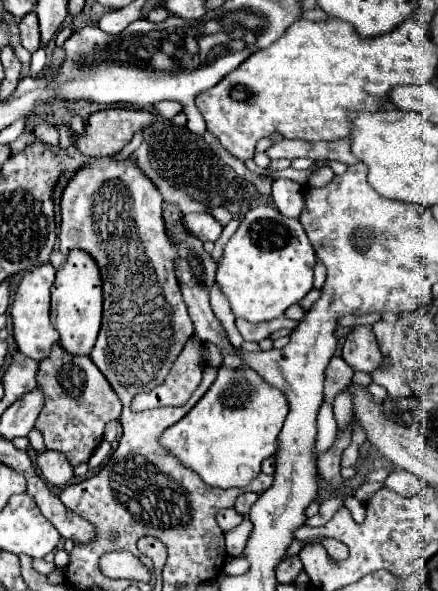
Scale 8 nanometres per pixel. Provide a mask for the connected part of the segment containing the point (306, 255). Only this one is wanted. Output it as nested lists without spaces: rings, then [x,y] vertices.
[[[257,206],[243,216],[237,232],[231,236],[223,250],[223,258],[217,266],[217,284],[221,292],[227,296],[231,310],[235,316],[241,316],[249,322],[265,322],[283,316],[283,312],[291,306],[301,302],[305,294],[313,286],[313,266],[315,266],[315,252],[305,236],[305,230],[297,218],[283,216],[277,208],[271,206]]]

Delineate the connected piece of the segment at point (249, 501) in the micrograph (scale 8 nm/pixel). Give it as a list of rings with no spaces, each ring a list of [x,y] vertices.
[[[253,492],[253,494],[241,494],[241,496],[237,498],[237,502],[235,502],[235,510],[237,510],[239,514],[247,516],[249,510],[251,510],[251,506],[255,504],[255,500],[257,500],[259,496],[261,496],[259,492]]]

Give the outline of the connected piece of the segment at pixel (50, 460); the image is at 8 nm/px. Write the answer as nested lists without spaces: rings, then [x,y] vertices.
[[[47,450],[45,454],[37,456],[37,466],[39,466],[43,478],[55,486],[65,486],[73,478],[73,466],[69,462],[67,464],[65,462],[67,462],[65,456],[61,452],[53,452],[53,450]]]

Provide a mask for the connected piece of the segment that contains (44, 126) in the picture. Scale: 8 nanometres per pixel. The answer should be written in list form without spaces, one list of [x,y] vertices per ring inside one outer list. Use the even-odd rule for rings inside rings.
[[[37,122],[35,124],[35,128],[33,128],[33,134],[41,140],[41,142],[45,142],[45,144],[51,144],[51,146],[57,146],[59,144],[59,132],[57,132],[57,128],[55,126],[51,126],[51,124],[47,124],[47,122]]]

